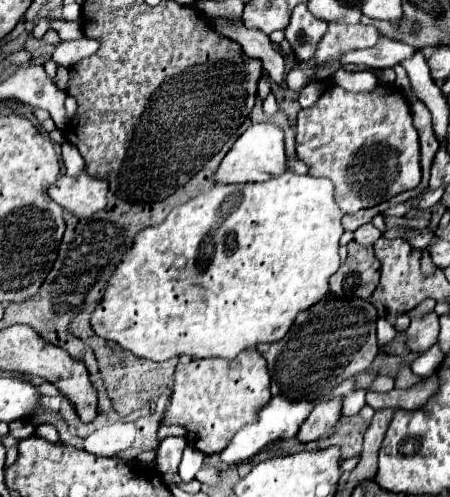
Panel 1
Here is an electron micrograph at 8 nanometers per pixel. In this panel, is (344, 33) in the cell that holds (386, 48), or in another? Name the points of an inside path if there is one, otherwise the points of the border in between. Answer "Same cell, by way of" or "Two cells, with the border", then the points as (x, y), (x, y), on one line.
Two cells, with the border (341, 62), (342, 57), (345, 57), (346, 53), (372, 48), (375, 44), (377, 44), (380, 36)

